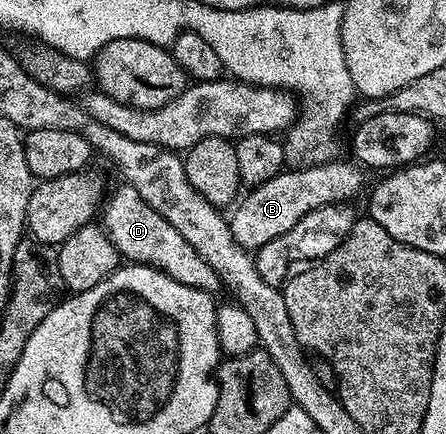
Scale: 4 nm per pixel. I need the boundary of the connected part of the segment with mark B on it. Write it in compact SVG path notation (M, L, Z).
M337 162L314 163L312 167L285 169L280 175L271 177L271 181L252 188L248 192L249 196L245 200L242 198L232 208L233 216L228 216L227 222L234 241L246 251L256 253L263 245L267 245L267 241L275 241L275 237L287 233L287 229L295 226L307 213L320 207L349 201L352 195L359 194L361 186L365 183L366 172L356 162Z

